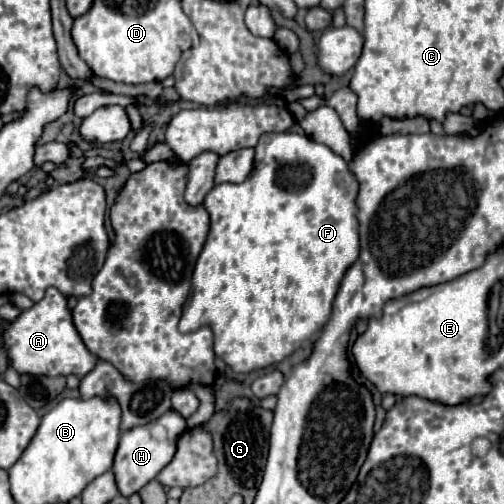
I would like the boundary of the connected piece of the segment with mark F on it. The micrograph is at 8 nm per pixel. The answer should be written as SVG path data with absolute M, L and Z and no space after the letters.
M295 131L263 133L255 147L253 173L239 185L231 185L231 183L215 185L203 201L205 209L211 215L211 229L209 229L207 241L203 245L203 251L195 263L195 269L193 269L191 293L189 293L189 301L183 305L179 329L183 333L187 333L187 331L195 331L199 327L211 327L213 335L215 335L215 355L221 357L235 373L251 373L257 369L277 365L285 357L289 357L297 347L301 347L303 341L313 339L323 329L327 319L331 317L331 307L333 307L335 295L341 287L343 275L359 257L359 233L357 233L359 225L357 225L357 205L355 205L357 189L359 189L359 183L357 183L355 175L351 173L351 169L347 167L347 163L339 155L335 155L327 145L317 143L317 141L309 139L307 135L299 135Z

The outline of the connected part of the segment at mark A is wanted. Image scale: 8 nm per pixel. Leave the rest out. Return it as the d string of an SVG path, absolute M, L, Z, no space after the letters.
M49 287L45 291L45 297L35 303L29 309L23 309L19 319L9 323L5 327L5 333L1 335L3 339L3 349L7 353L7 363L25 375L77 375L83 377L87 375L95 363L97 357L87 351L83 345L73 321L71 321L71 311L67 309L67 299L55 289Z

